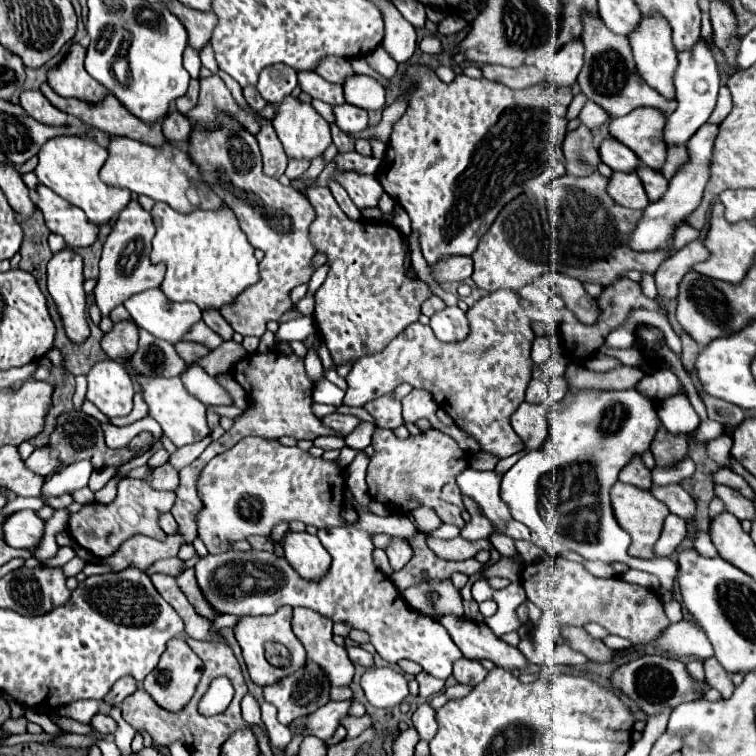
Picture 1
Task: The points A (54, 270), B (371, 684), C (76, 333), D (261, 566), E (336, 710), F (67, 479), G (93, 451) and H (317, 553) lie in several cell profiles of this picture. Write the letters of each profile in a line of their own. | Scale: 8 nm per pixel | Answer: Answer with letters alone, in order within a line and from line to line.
A C
B
D
E
F
G
H

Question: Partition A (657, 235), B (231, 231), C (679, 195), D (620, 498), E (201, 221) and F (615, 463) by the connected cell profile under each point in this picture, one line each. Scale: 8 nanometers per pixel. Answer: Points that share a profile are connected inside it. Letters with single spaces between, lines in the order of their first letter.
A C
B E
D
F

